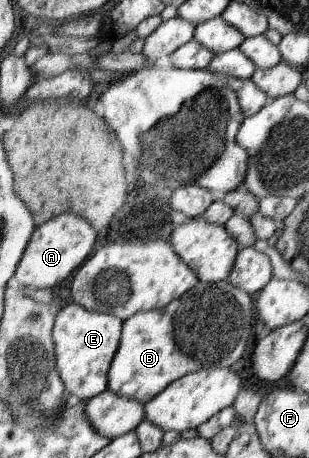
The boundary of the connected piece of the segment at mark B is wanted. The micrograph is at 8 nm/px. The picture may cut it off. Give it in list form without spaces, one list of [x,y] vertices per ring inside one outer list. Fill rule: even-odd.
[[[228,280],[213,284],[199,281],[165,308],[136,312],[123,321],[119,346],[107,376],[107,389],[144,405],[186,374],[207,367],[228,368],[251,348],[255,320],[253,296]]]

